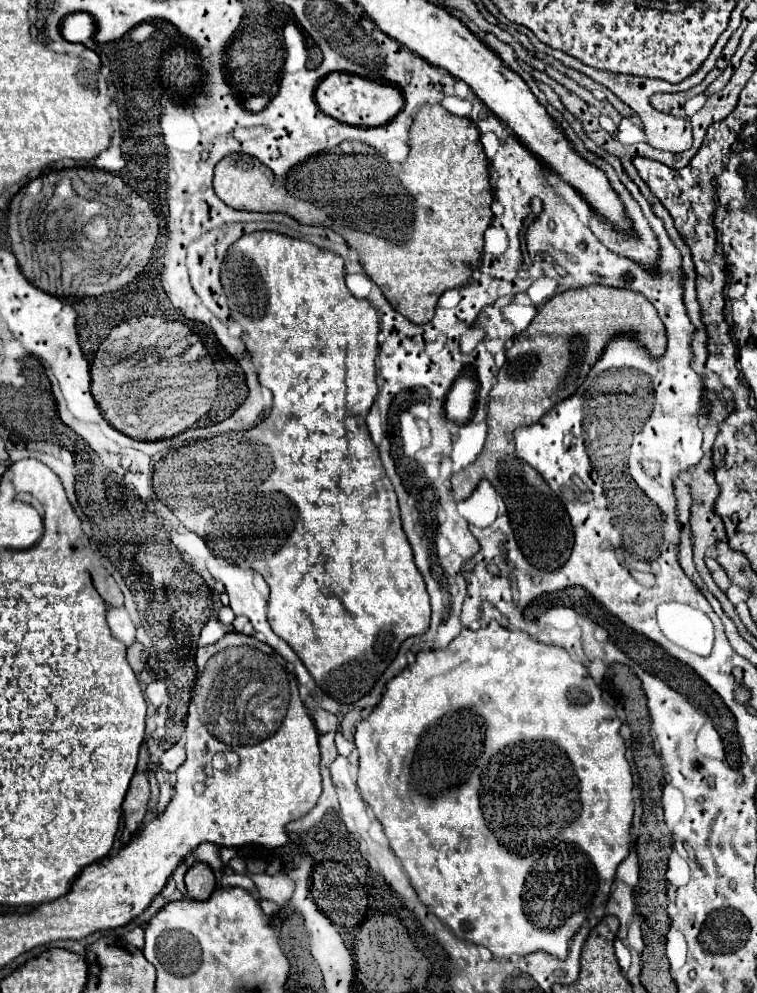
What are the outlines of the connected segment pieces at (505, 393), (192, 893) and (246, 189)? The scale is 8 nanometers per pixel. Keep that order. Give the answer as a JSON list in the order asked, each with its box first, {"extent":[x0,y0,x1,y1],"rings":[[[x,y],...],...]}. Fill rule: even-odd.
[{"extent":[452,285,666,553],"rings":[[[588,285],[580,289],[568,289],[548,299],[528,325],[524,333],[514,337],[512,347],[506,353],[506,363],[498,371],[498,383],[490,391],[488,403],[488,435],[478,459],[452,475],[452,495],[456,501],[466,499],[474,491],[480,479],[488,479],[508,507],[508,517],[516,533],[516,541],[524,553],[524,539],[532,537],[538,543],[550,543],[560,539],[572,539],[572,525],[564,503],[550,491],[544,479],[522,459],[516,457],[512,431],[520,425],[536,423],[558,401],[572,395],[586,373],[598,359],[606,341],[618,331],[634,331],[640,341],[660,357],[666,347],[664,325],[650,301],[638,291]]]},{"extent":[186,861,216,901],"rings":[[[196,861],[186,873],[186,889],[190,899],[198,899],[198,901],[208,899],[216,889],[216,877],[212,867],[202,861]]]},{"extent":[214,153,284,211],"rings":[[[232,153],[226,155],[214,169],[214,191],[216,195],[234,209],[246,209],[246,211],[284,211],[282,199],[274,199],[274,183],[270,183],[270,175],[266,175],[266,167],[250,155]]]}]

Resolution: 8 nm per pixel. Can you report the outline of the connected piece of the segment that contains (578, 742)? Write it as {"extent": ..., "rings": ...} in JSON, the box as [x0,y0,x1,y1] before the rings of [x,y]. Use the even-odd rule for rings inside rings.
{"extent":[356,621,634,959],"rings":[[[490,621],[488,627],[472,631],[462,629],[462,633],[444,649],[420,651],[416,661],[408,665],[400,675],[396,675],[388,685],[378,707],[356,725],[356,747],[360,753],[360,773],[358,787],[364,801],[374,809],[384,833],[402,861],[410,883],[422,899],[422,903],[448,925],[458,939],[470,941],[474,945],[488,947],[496,959],[510,959],[514,955],[522,957],[534,951],[546,951],[558,959],[566,959],[568,943],[586,915],[596,907],[606,903],[606,895],[616,879],[618,863],[630,851],[630,823],[634,813],[632,803],[632,773],[624,757],[624,739],[618,735],[620,719],[616,711],[602,699],[600,687],[588,675],[586,667],[574,661],[564,649],[538,643],[530,635],[504,629],[498,621]],[[482,795],[502,803],[500,807],[482,807]],[[516,803],[526,803],[528,807],[518,809]]]}

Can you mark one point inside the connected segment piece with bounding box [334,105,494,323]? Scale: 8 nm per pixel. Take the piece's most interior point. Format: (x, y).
(413, 250)

